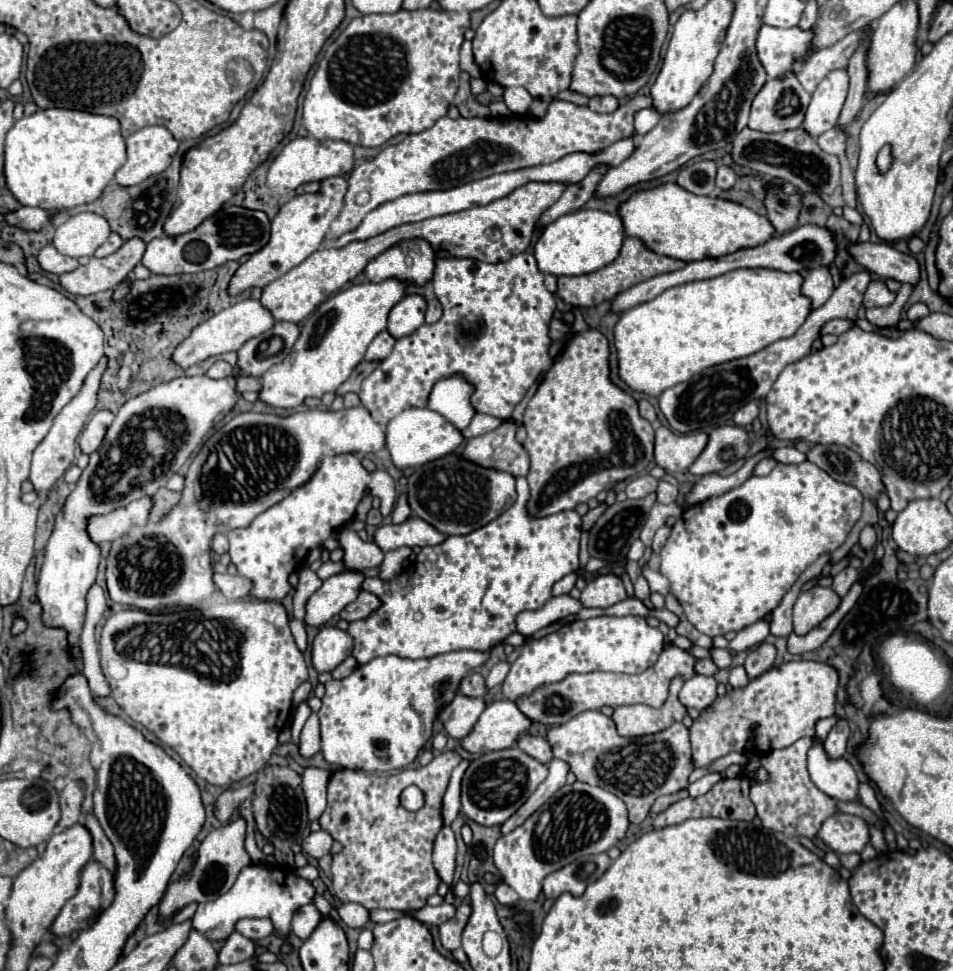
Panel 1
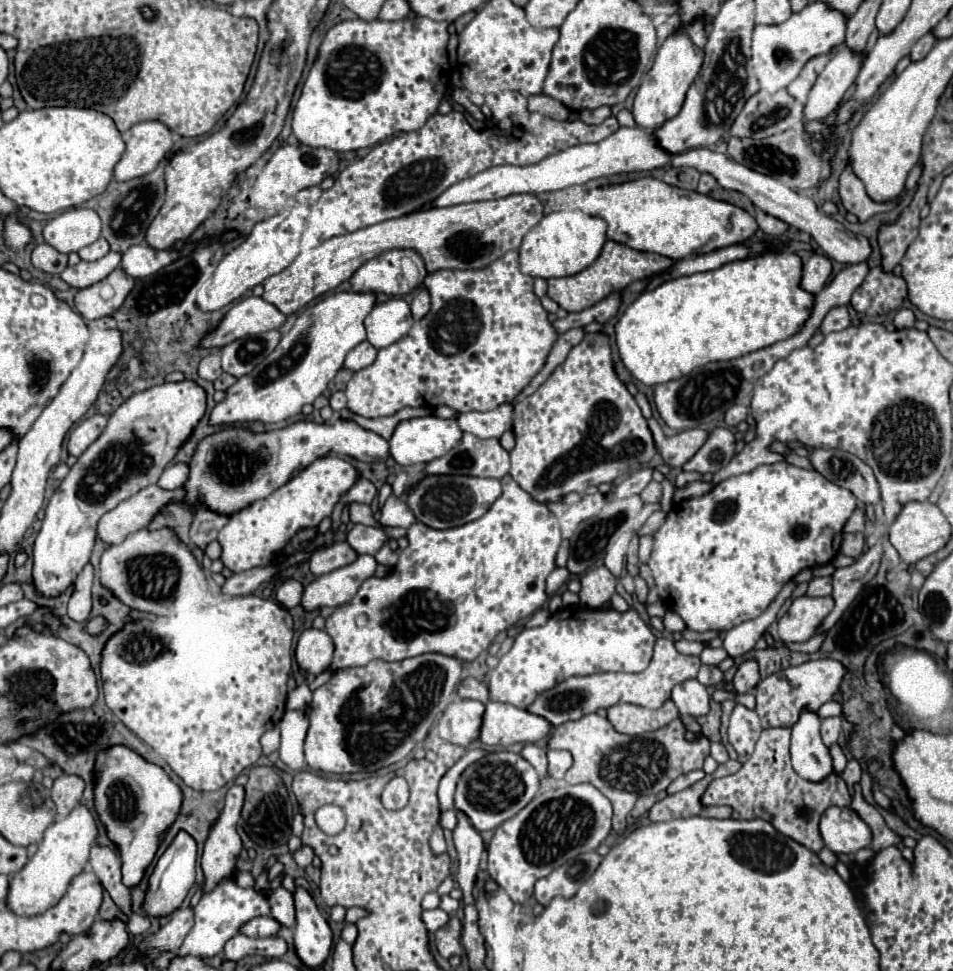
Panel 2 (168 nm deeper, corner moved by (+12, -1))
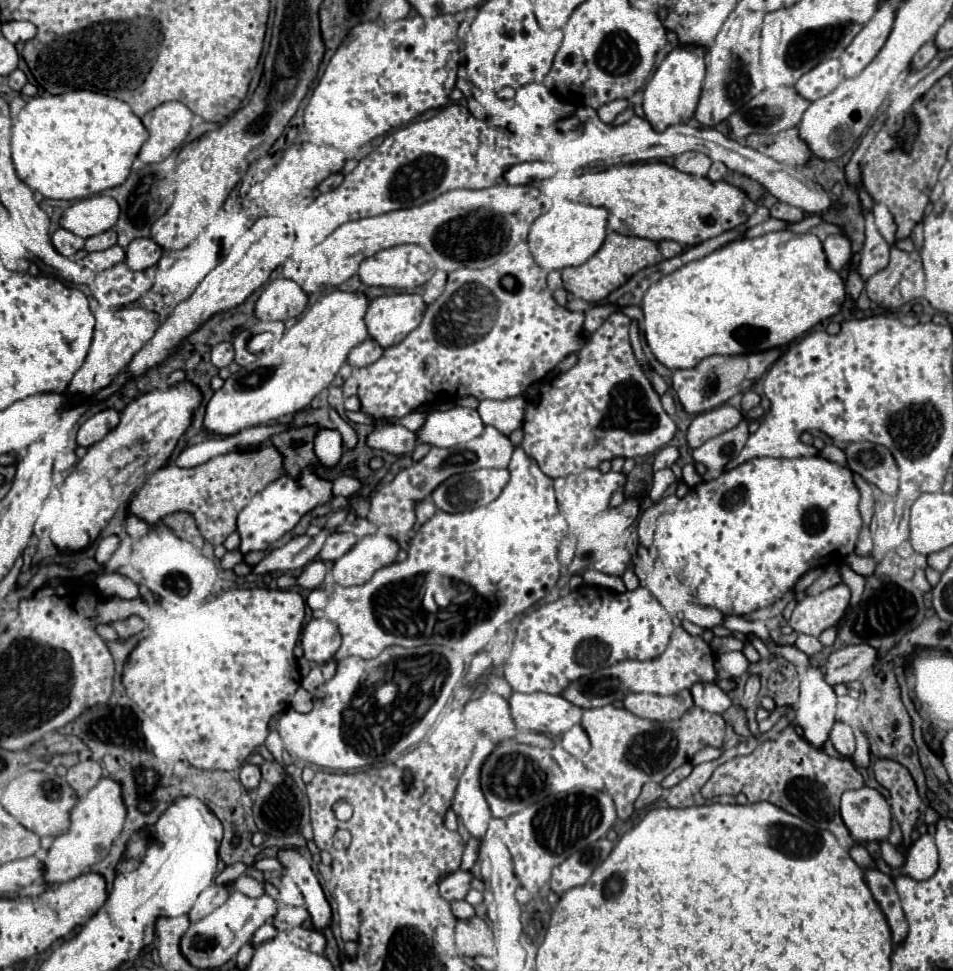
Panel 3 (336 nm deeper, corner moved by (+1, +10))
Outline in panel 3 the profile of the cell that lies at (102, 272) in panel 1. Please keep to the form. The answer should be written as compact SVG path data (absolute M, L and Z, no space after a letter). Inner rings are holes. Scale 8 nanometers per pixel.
M113 246L113 248L107 248L103 252L89 252L85 258L83 258L83 266L91 268L93 272L101 272L101 270L107 270L119 262L125 260L125 250L121 246Z

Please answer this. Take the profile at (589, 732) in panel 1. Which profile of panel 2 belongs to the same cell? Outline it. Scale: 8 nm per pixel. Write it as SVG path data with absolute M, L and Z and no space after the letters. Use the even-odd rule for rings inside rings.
M590 713L580 717L578 721L568 721L558 725L548 737L546 747L564 749L572 753L574 763L564 777L566 783L570 785L590 783L598 791L602 791L614 807L614 819L612 819L614 831L624 831L626 817L640 795L662 793L682 773L702 769L704 757L710 753L710 741L706 737L698 737L698 741L688 743L684 739L684 731L686 729L682 721L674 719L662 729L644 733L644 739L630 737L614 731L614 727L606 717Z

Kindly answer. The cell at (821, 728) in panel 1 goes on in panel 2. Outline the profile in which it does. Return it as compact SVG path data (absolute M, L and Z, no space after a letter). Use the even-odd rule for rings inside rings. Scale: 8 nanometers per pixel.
M828 701L828 703L824 703L824 705L818 709L818 717L820 717L820 719L832 717L832 715L840 715L840 713L842 713L842 707L840 707L840 703L836 703L836 701Z

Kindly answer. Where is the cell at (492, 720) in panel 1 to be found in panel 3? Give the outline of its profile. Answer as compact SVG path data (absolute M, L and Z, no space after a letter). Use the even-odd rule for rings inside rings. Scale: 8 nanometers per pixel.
M513 692L509 698L509 710L519 730L533 730L539 734L557 736L581 722L583 708L577 708L563 696L545 692L521 694Z

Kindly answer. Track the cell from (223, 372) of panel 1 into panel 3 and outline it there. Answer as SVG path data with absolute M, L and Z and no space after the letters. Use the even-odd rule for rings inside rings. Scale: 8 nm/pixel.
M221 342L217 344L213 350L211 350L211 362L217 366L217 368L223 368L223 366L229 366L233 362L233 344L231 342Z

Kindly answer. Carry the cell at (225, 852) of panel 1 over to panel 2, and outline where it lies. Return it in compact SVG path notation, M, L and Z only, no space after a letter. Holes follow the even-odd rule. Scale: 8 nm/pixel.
M232 785L226 793L226 805L222 809L222 815L218 817L218 823L214 823L214 827L210 829L210 835L208 835L204 849L202 849L200 865L202 865L202 873L204 873L204 883L202 883L204 893L212 891L224 877L232 877L236 873L236 859L242 851L242 841L236 833L236 823L240 819L242 803L244 803L244 789L238 785Z

